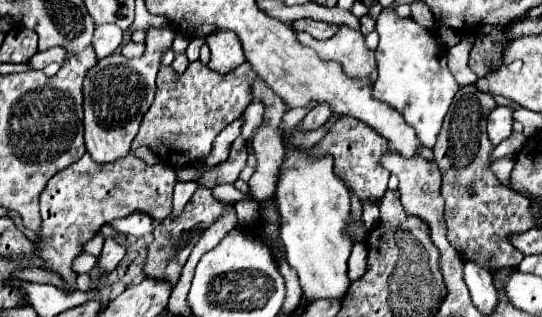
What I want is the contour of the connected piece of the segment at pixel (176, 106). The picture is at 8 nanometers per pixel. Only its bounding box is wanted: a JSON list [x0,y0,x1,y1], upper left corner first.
[131,62,256,166]

